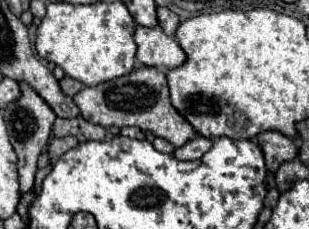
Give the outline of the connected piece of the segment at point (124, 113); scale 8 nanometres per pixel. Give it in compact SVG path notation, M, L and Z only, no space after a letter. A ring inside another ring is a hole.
M152 66L134 68L128 76L120 76L92 88L86 86L74 96L74 102L80 108L80 116L84 120L90 120L92 124L98 124L104 128L138 126L144 132L152 132L154 136L168 140L174 148L186 144L188 140L196 136L194 128L170 104L166 76Z

